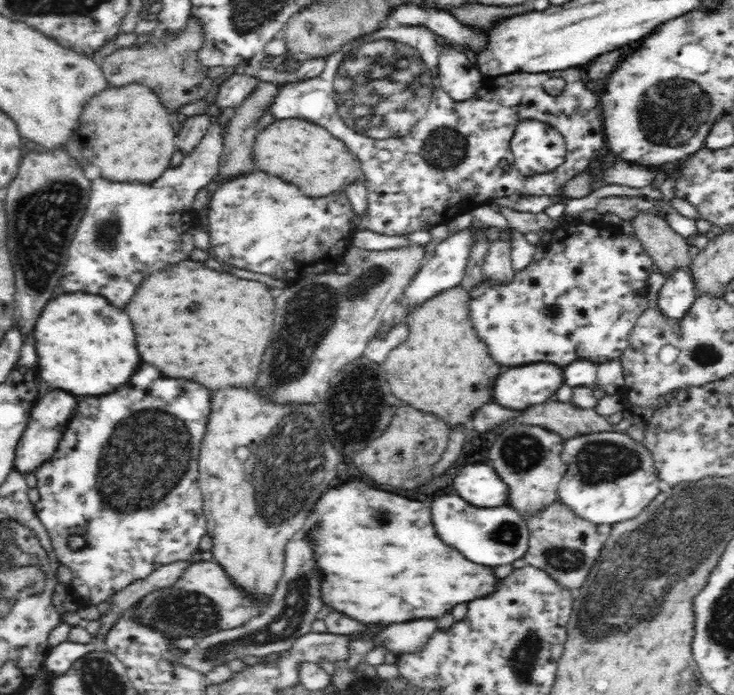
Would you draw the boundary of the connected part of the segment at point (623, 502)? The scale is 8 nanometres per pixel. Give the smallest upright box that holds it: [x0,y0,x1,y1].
[557,432,660,525]

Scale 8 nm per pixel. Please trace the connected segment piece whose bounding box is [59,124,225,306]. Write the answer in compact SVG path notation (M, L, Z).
M214 124L196 146L185 152L180 166L166 168L158 178L149 182L130 184L131 181L112 182L106 178L94 180L92 200L70 243L69 259L59 280L63 294L76 294L76 292L94 294L94 296L102 296L112 306L122 306L132 296L142 276L170 262L190 258L190 252L195 248L194 228L197 214L194 211L194 196L200 188L218 176L221 140L224 133L222 126Z

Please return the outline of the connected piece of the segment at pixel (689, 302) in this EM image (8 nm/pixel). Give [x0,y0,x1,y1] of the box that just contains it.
[654,270,697,320]

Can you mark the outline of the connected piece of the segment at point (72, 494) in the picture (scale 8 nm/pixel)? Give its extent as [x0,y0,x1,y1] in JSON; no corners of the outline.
[35,364,214,606]

